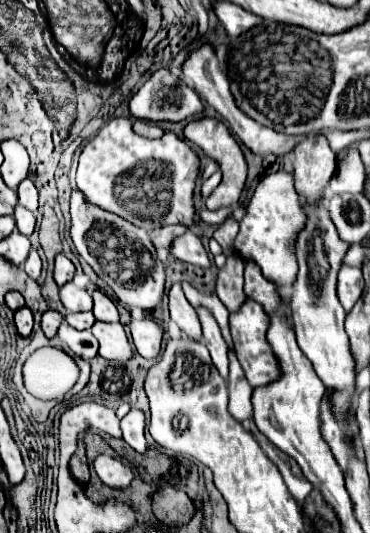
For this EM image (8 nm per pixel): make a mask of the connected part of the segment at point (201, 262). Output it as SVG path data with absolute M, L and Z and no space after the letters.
M185 233L181 237L177 237L171 247L169 247L171 255L185 261L185 263L191 263L191 265L197 265L197 267L209 267L211 261L207 257L207 251L203 249L201 241L193 235L193 233Z

